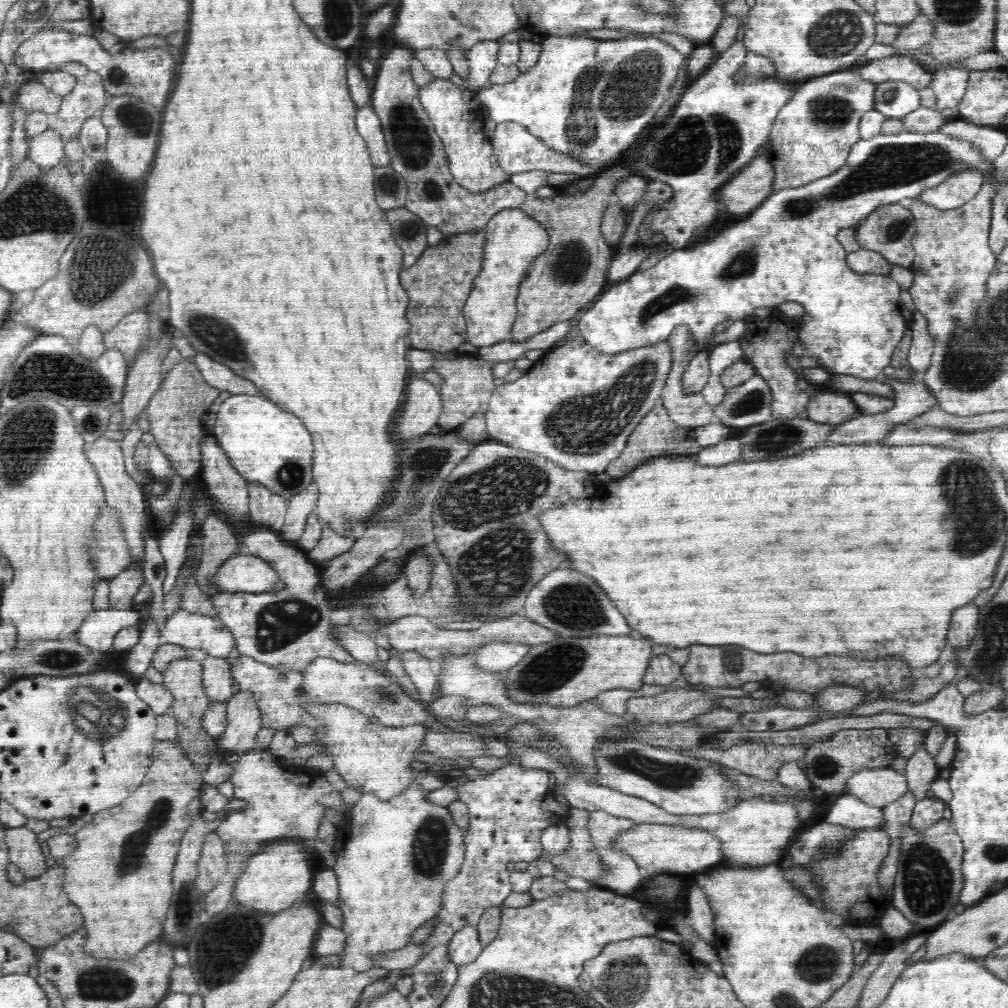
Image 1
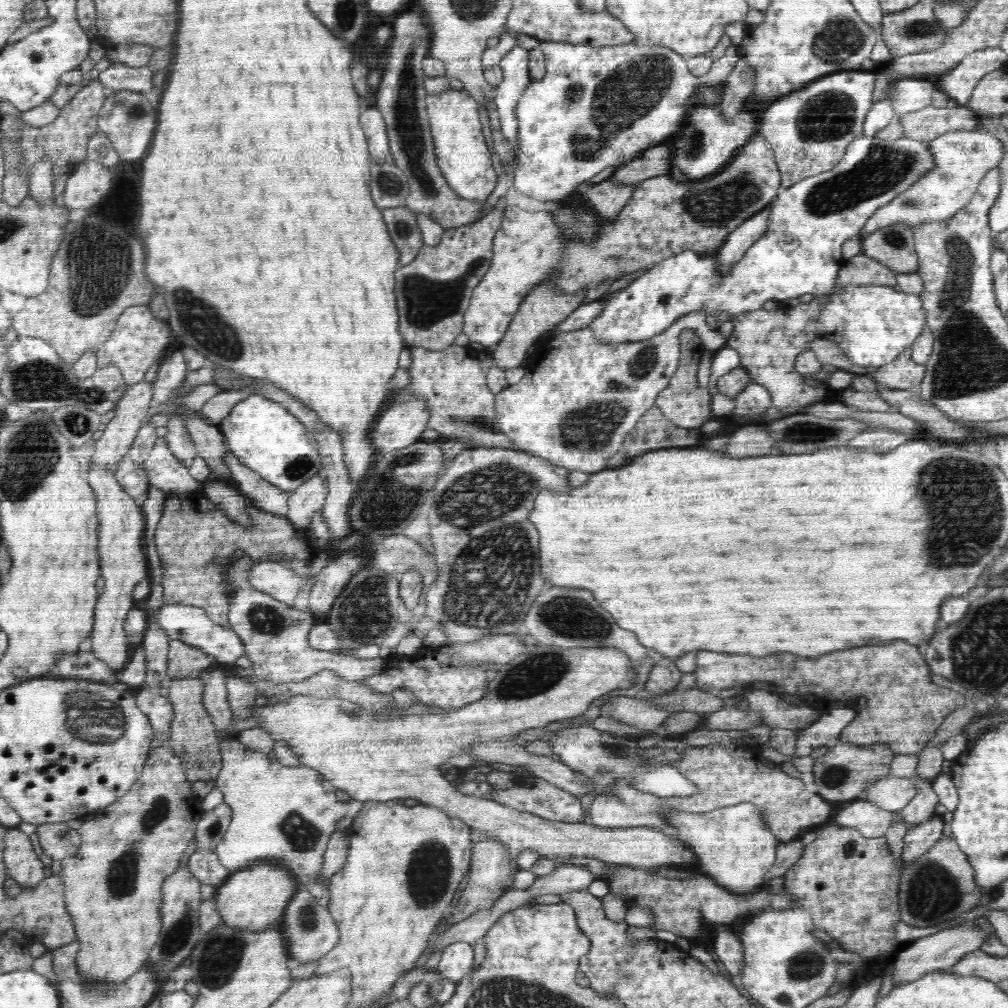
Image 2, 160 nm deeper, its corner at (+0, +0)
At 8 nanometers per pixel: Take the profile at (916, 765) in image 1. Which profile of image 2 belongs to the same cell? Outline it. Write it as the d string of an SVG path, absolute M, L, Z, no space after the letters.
M918 775L915 777L917 778L918 794L901 810L904 824L908 829L930 820L930 816L935 814L934 808L939 802L938 795L932 788L932 782L922 781Z

